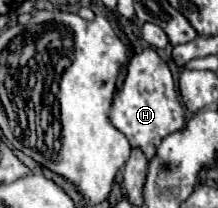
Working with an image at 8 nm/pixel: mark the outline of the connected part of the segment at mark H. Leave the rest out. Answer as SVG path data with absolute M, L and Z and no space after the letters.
M149 47L129 61L123 87L111 105L111 123L129 139L131 147L141 147L147 159L155 155L159 143L169 133L185 127L185 109L179 103L173 75L155 49Z

